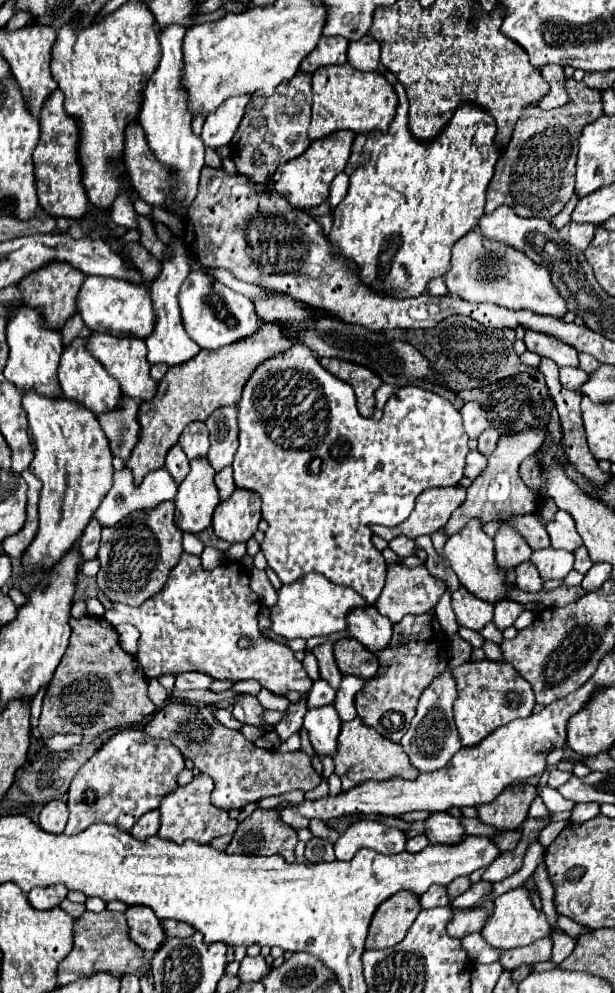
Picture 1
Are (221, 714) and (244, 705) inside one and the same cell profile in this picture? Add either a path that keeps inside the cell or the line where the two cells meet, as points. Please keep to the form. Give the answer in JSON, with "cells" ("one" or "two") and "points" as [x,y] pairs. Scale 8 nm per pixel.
{"cells":"two","points":[[231,708],[232,715],[236,719],[238,719],[238,721],[245,724]]}

